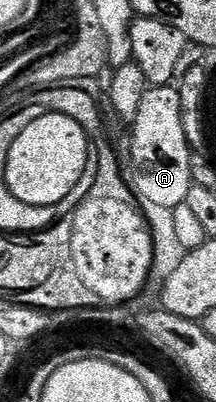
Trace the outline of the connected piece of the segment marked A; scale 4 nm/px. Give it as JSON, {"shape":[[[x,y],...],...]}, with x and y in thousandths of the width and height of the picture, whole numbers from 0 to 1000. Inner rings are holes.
{"shape":[[[801,209],[681,219],[602,321],[611,391],[593,408],[593,450],[653,498],[806,520],[856,510],[889,458],[875,396],[889,368],[856,341],[838,236]]]}

